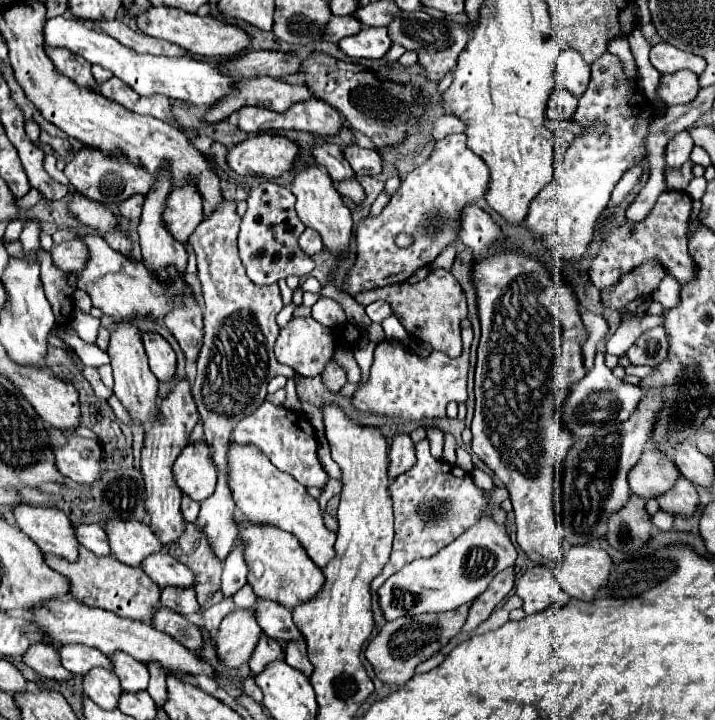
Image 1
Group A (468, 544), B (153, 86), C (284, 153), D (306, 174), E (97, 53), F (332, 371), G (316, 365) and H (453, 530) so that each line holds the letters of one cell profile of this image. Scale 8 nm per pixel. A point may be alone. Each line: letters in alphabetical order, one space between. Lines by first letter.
A
B E
C
D
F
G
H

